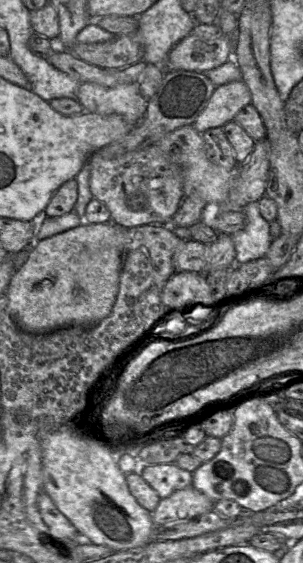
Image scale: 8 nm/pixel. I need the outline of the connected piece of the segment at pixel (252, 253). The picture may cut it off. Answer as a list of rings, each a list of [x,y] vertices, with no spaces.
[[[258,201],[247,204],[243,212],[247,218],[246,226],[231,235],[236,251],[236,264],[264,258],[272,241],[282,233],[277,219],[269,223],[262,217]]]

